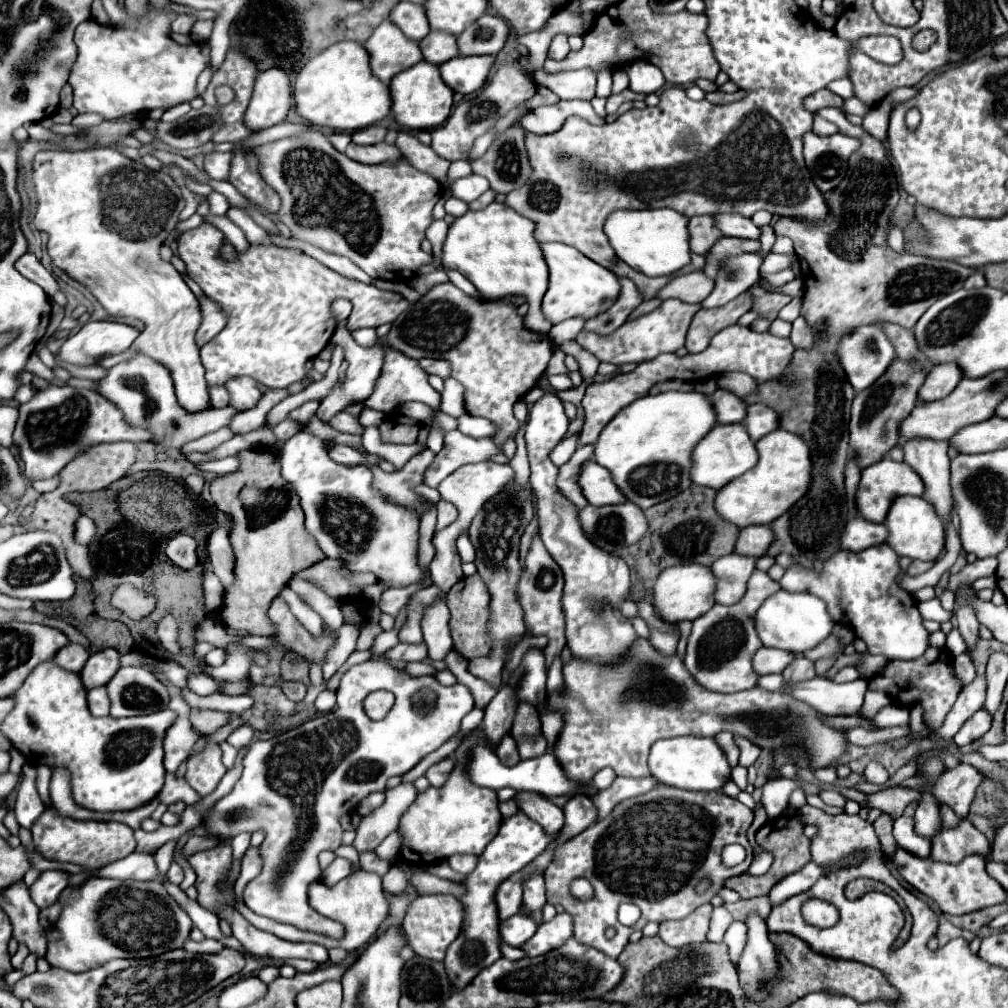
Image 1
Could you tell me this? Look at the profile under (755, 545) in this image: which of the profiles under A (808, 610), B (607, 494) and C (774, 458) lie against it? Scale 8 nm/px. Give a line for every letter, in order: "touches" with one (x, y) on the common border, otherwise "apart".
A: apart
B: apart
C: touches (753, 524)

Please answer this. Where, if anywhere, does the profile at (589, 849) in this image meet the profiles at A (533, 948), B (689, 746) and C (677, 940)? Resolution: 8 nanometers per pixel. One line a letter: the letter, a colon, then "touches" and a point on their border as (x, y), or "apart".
A: touches (572, 919)
B: touches (687, 789)
C: touches (685, 916)

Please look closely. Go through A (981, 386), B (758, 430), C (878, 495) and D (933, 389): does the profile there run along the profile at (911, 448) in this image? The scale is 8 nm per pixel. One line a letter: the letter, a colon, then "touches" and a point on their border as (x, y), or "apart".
A: touches (923, 438)
B: apart
C: touches (917, 474)
D: apart

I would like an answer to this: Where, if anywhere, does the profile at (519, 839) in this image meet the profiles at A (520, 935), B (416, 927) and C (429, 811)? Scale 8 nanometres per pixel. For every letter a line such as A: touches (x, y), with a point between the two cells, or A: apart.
A: touches (498, 932)
B: touches (460, 928)
C: touches (492, 838)

